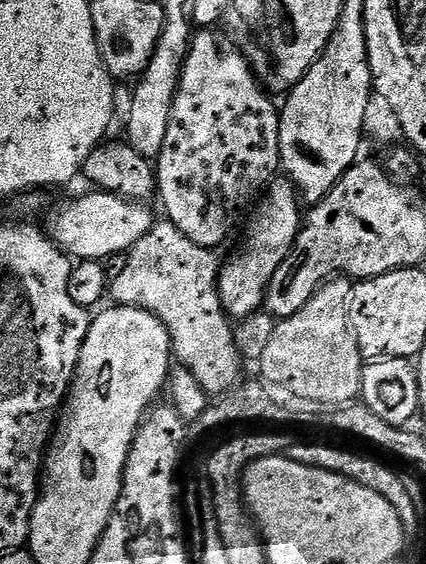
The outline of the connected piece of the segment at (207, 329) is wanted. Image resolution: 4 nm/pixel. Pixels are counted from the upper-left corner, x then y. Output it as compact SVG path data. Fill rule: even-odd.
M163 220L154 223L153 228L126 253L123 273L112 279L109 296L120 307L145 309L155 313L167 326L172 342L172 355L180 367L185 367L203 390L213 398L228 392L240 381L241 366L245 364L236 344L230 319L225 315L222 300L218 294L218 278L221 260L210 248L191 241L178 227Z

